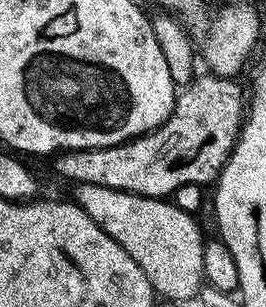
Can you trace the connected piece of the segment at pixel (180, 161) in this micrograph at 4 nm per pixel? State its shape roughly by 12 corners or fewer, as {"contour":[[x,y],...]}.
{"contour":[[208,71],[158,129],[67,149],[74,186],[172,198],[216,182],[247,112]]}

